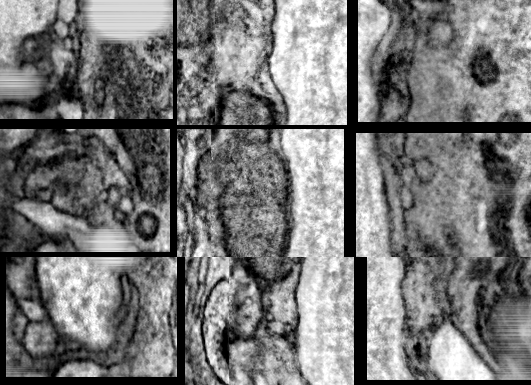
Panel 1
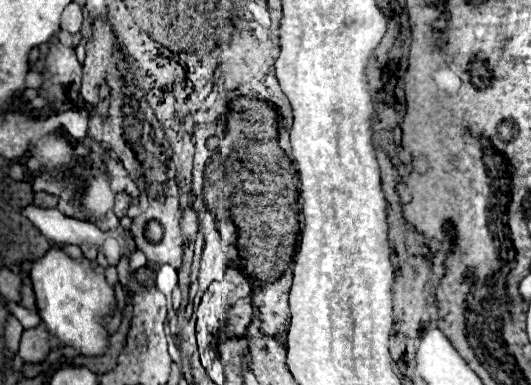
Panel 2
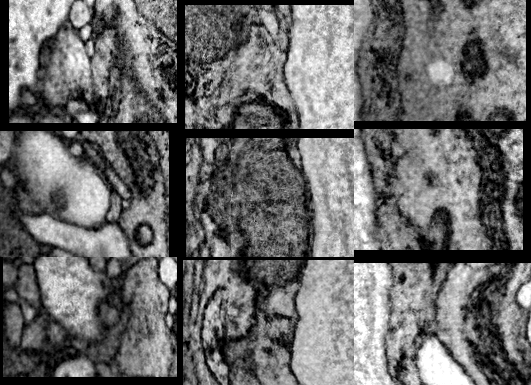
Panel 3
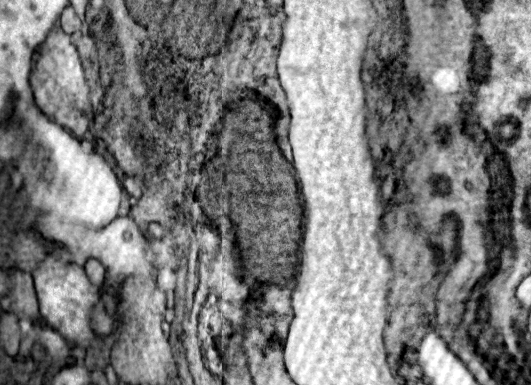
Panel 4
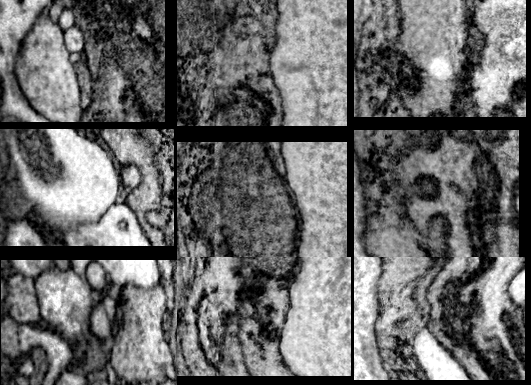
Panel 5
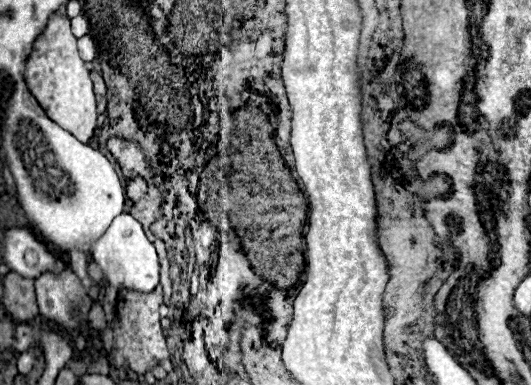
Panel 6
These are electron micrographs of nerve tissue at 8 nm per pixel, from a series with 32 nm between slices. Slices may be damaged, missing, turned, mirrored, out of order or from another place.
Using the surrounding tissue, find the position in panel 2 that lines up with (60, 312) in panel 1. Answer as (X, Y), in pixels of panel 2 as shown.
(55, 320)

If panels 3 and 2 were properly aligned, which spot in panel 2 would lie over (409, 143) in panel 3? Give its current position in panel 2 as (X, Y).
(417, 150)

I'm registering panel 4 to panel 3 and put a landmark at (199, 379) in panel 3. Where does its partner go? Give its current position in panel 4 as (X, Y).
(194, 376)

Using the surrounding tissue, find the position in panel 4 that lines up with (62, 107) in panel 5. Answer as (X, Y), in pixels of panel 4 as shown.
(74, 114)

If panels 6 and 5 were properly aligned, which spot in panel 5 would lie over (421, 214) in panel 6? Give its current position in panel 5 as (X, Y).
(408, 215)

